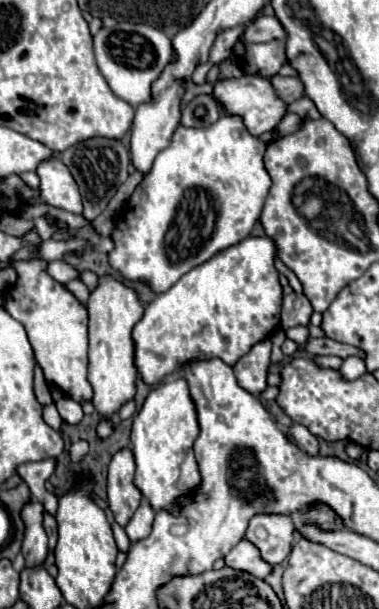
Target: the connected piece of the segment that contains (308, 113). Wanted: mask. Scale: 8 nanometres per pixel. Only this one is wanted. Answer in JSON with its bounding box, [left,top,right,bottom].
[288,96,321,120]

